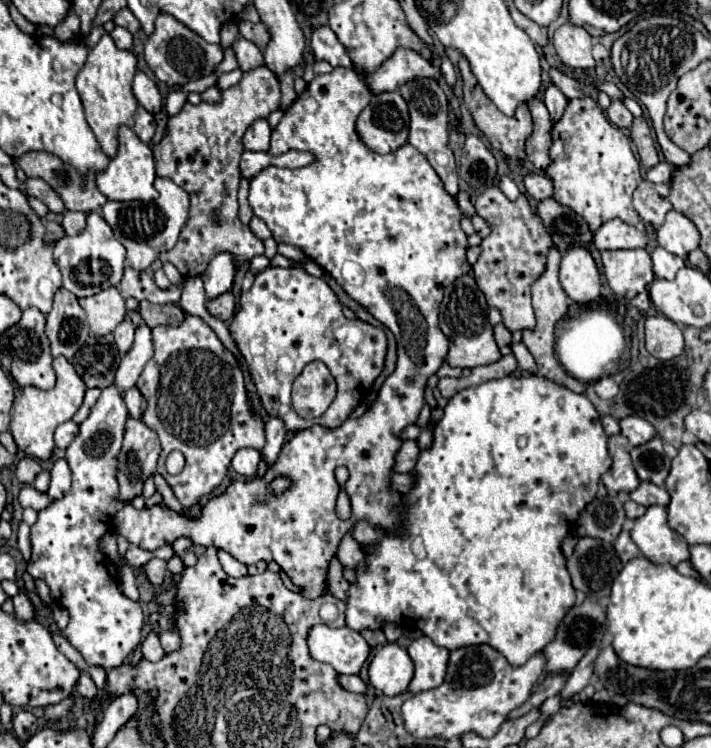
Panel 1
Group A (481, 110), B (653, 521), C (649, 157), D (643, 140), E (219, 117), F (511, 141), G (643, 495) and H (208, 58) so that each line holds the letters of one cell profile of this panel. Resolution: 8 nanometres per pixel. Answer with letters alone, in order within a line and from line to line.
A F
B
C D
E
G
H

